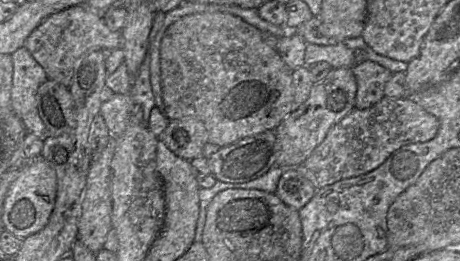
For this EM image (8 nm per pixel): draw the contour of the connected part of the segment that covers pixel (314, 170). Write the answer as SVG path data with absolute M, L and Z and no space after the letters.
M385 96L366 109L354 108L328 131L324 140L296 170L317 190L339 180L375 170L400 147L427 142L435 137L438 129L438 119L412 98Z

